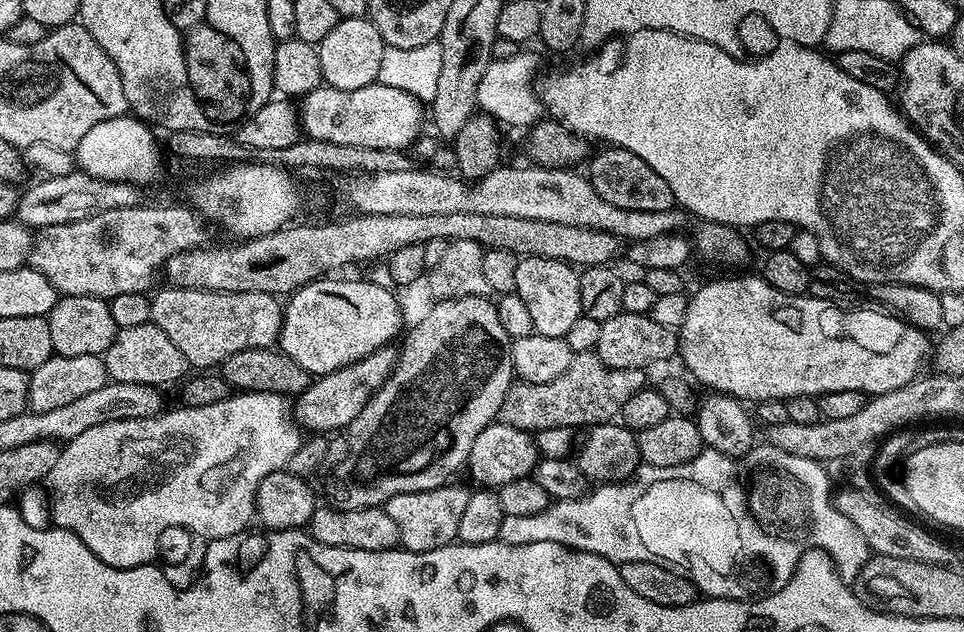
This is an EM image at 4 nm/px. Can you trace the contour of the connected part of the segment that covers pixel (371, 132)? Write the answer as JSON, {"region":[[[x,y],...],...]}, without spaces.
{"region":[[[382,83],[362,86],[362,90],[338,90],[321,86],[310,90],[298,104],[298,121],[303,135],[310,140],[338,142],[338,146],[370,146],[370,150],[408,150],[421,135],[420,123],[426,120],[425,105],[412,94]]]}

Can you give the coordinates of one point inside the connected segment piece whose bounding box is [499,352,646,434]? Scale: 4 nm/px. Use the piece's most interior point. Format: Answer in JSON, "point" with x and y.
{"point":[589,393]}

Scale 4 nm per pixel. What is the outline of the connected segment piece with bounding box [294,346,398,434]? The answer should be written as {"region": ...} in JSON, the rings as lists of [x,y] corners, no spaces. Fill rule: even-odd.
{"region":[[[385,346],[374,350],[374,354],[366,354],[358,362],[350,366],[342,366],[342,370],[334,370],[325,376],[317,376],[308,385],[308,389],[294,400],[294,419],[301,429],[312,434],[336,434],[347,429],[348,425],[362,414],[362,406],[370,402],[370,398],[390,378],[396,368],[397,349]]]}

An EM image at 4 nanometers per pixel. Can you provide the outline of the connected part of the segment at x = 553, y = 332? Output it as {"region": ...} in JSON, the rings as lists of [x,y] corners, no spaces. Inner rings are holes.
{"region":[[[526,256],[518,262],[518,282],[516,290],[530,309],[534,321],[534,333],[546,338],[563,338],[570,326],[578,322],[582,306],[580,297],[580,277],[577,269],[563,260],[550,258],[534,258]]]}

